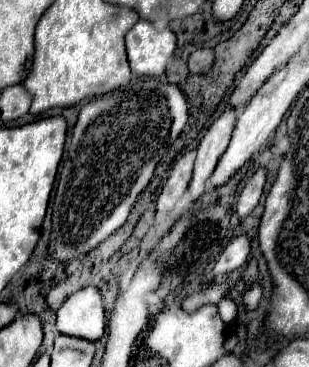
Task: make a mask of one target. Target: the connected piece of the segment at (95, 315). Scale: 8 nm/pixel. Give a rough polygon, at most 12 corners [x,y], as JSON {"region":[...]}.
{"region":[[86,286],[56,312],[62,334],[98,340],[102,296]]}

